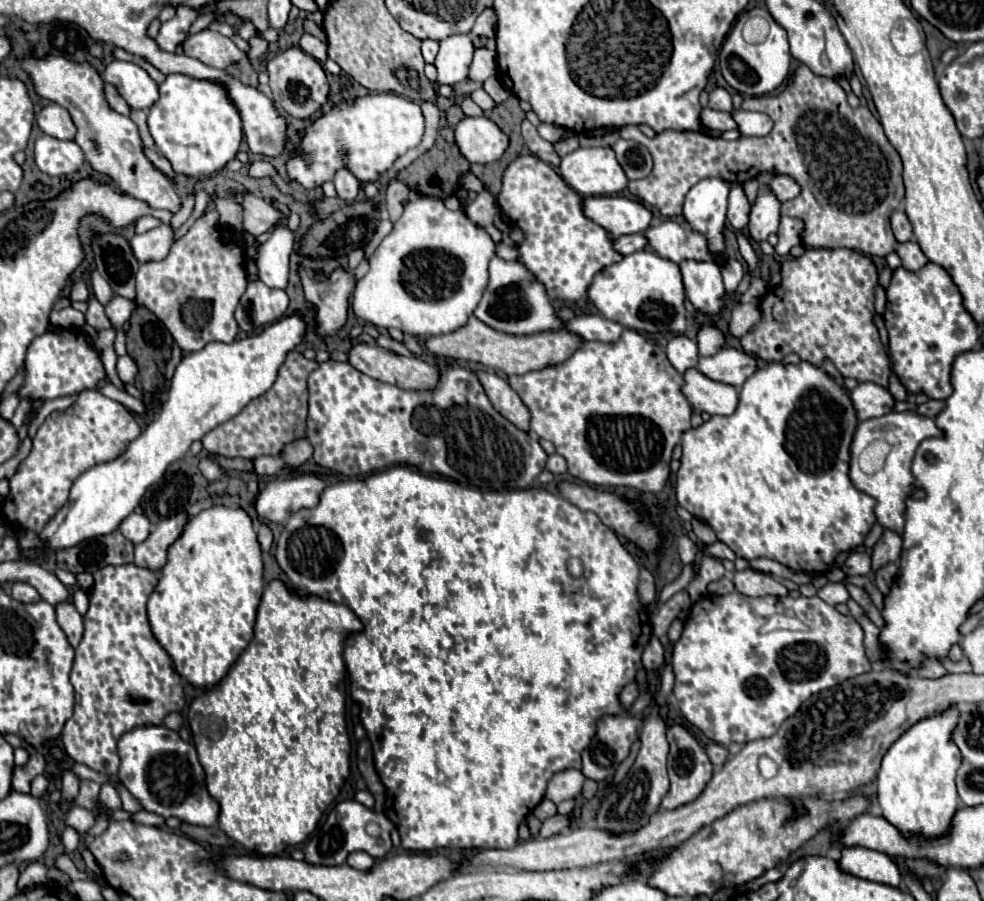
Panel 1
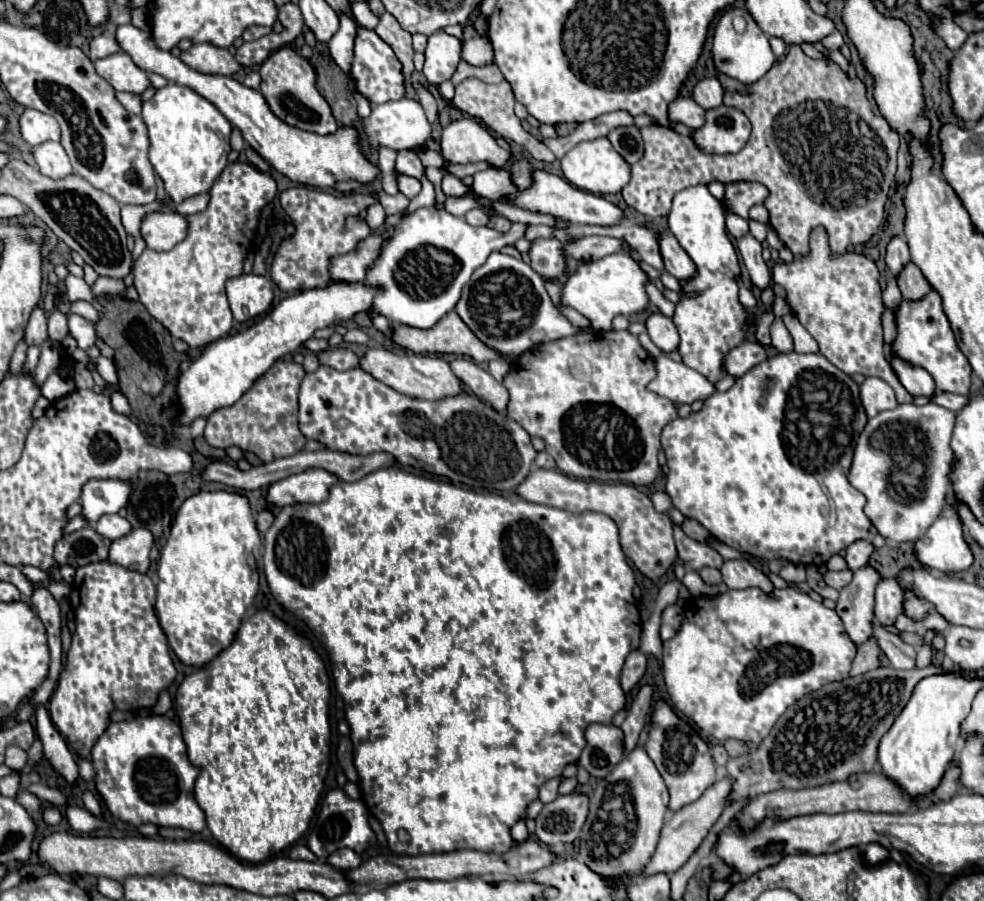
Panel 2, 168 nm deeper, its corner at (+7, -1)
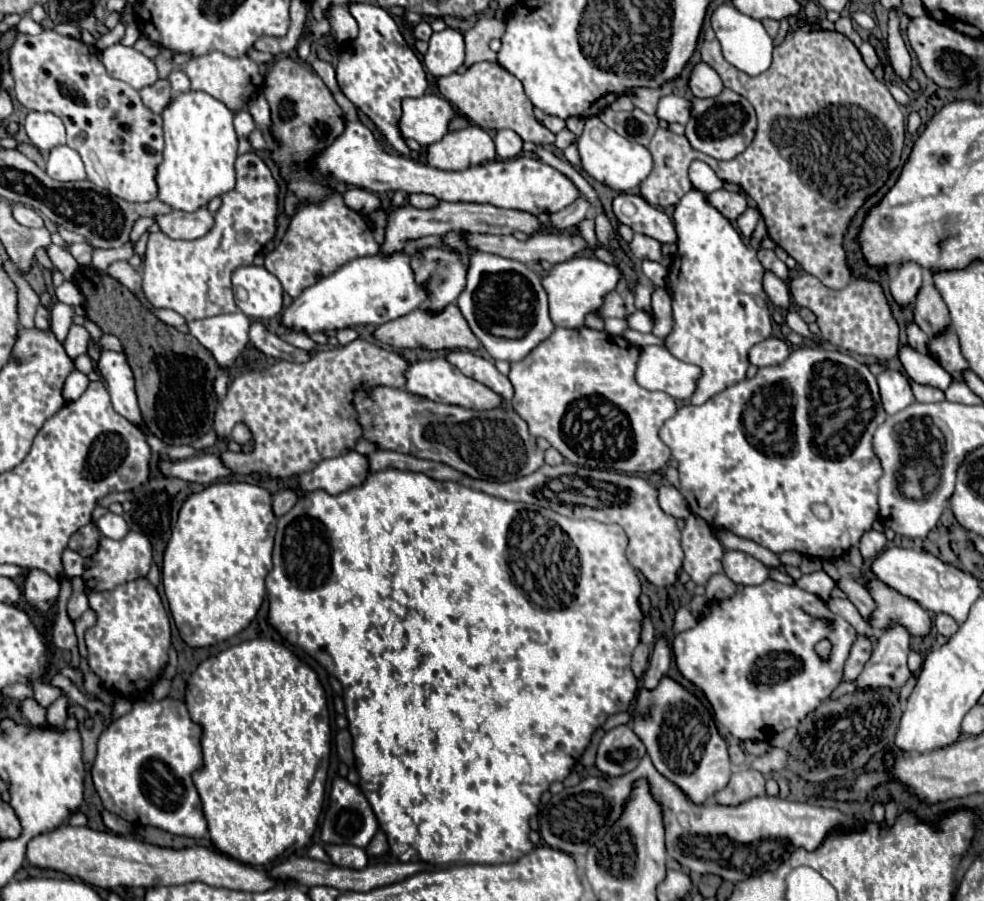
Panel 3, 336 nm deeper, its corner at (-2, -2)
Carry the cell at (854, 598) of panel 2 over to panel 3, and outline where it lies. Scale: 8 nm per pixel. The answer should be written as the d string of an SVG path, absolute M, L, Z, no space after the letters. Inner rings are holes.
M859 635L851 647L849 659L845 661L845 669L843 669L843 679L841 681L853 681L857 679L859 671L863 671L863 665L867 663L867 659L871 657L873 645L869 639L865 639L863 635Z

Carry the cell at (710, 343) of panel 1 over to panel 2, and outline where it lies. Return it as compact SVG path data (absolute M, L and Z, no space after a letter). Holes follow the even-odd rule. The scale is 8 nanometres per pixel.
M704 184L690 186L674 196L672 210L668 214L668 226L670 232L682 244L682 248L686 248L686 252L698 266L698 278L694 278L694 282L682 282L684 290L694 290L698 292L698 296L696 298L682 296L672 316L680 334L678 352L686 366L698 370L708 380L718 382L724 376L722 358L726 356L728 350L744 342L744 326L748 318L746 310L738 302L738 284L734 282L734 276L740 274L740 266L736 250L726 234L724 208L708 192L708 186Z

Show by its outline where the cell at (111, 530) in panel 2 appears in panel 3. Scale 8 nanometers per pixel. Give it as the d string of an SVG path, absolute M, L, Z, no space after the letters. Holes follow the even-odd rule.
M105 513L103 517L99 517L95 521L95 525L97 525L99 533L105 535L105 537L109 537L109 539L121 539L129 531L125 519L119 517L119 515L115 515L115 513Z

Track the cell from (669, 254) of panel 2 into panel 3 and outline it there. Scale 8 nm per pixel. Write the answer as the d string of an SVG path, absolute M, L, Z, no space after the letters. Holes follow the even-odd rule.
M621 193L613 199L613 213L615 217L629 225L635 233L649 235L659 243L675 243L677 235L669 217L649 205L641 195Z

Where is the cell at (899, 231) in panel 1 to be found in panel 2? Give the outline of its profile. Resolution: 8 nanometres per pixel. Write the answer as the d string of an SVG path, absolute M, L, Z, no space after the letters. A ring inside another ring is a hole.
M894 236L888 242L888 248L886 248L886 266L888 266L888 272L898 276L898 272L904 268L904 264L908 260L910 260L910 250L908 250L906 240L900 238L900 236Z

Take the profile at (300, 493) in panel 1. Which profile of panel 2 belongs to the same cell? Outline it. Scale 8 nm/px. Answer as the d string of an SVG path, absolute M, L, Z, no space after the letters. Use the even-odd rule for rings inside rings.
M306 470L284 480L270 484L266 502L272 508L284 508L290 504L318 504L326 500L330 486L338 482L334 474L326 470Z

